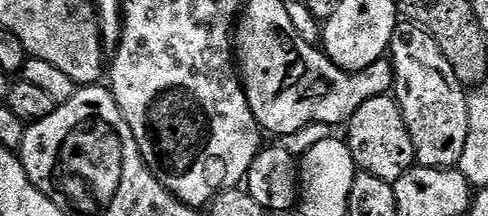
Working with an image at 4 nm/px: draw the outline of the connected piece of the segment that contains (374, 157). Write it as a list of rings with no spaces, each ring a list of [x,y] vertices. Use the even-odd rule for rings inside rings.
[[[391,94],[379,95],[363,103],[352,114],[352,118],[348,120],[346,130],[348,130],[348,135],[346,134],[348,148],[360,171],[365,171],[382,181],[393,184],[398,177],[402,177],[402,173],[409,171],[416,163],[416,150],[412,144],[412,138],[406,129],[406,123],[400,112],[400,107]]]

